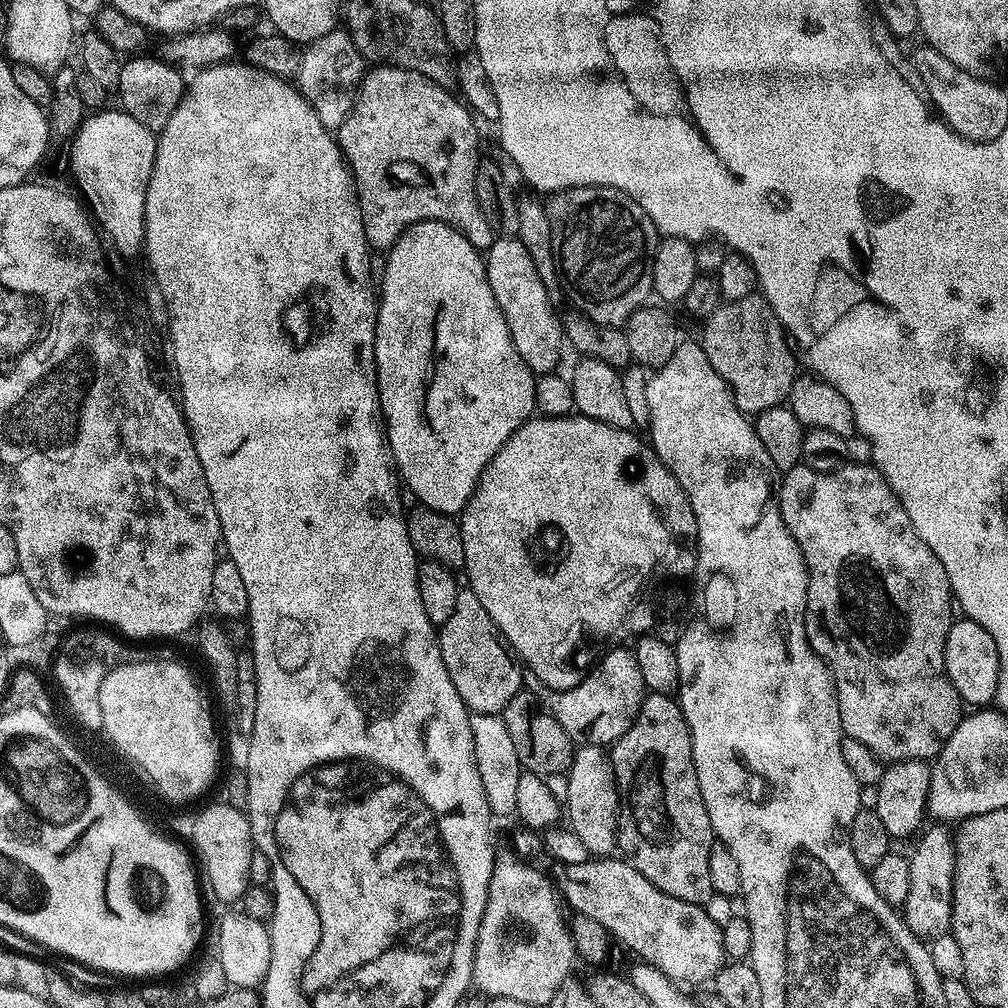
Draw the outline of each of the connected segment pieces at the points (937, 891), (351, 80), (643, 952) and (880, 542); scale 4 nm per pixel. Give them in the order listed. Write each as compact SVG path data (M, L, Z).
M932 826L925 827L919 833L920 841L916 844L916 849L908 856L910 866L910 892L902 905L902 919L904 925L916 936L931 942L937 936L945 935L952 926L952 870L956 865L956 854L954 849L954 836L951 831L947 832L947 827Z
M334 30L303 49L294 84L314 114L318 114L318 122L326 129L339 130L354 106L365 71L364 56L356 49L347 31Z
M590 858L587 862L578 862L555 869L554 882L558 891L573 913L580 913L586 918L594 918L608 931L613 941L621 940L636 956L641 956L645 965L659 970L664 976L681 985L700 984L703 980L711 981L716 971L724 967L726 957L722 946L722 927L706 914L703 906L682 902L654 886L635 866L623 858Z
M803 462L796 465L790 471L783 473L778 480L778 499L780 513L786 530L798 542L798 546L804 555L804 564L808 568L808 593L806 594L806 610L804 611L804 629L810 646L827 664L832 680L836 683L836 701L840 711L840 726L843 735L855 738L862 742L862 746L874 750L879 760L895 762L898 760L922 760L931 761L940 753L942 746L954 734L954 730L962 719L962 701L958 690L950 682L950 678L944 669L944 647L946 646L946 634L950 630L954 619L954 597L952 587L948 581L946 570L942 562L922 542L922 538L914 530L902 502L894 494L894 490L886 482L886 478L880 473L879 468L871 463L852 464L845 462L832 472L819 472L808 468Z

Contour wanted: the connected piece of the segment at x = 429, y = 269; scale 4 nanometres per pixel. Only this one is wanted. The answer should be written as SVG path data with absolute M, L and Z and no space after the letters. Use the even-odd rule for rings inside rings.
M423 220L411 224L387 249L385 277L378 286L378 307L376 310L376 381L380 387L380 410L384 414L384 427L388 438L388 451L392 453L392 463L403 486L409 487L417 495L419 503L430 510L438 510L447 516L456 516L463 512L472 496L482 470L502 450L502 446L517 432L527 420L533 419L536 412L534 386L536 376L522 362L518 350L514 350L514 342L510 338L510 330L506 326L506 318L502 314L502 306L498 306L498 298L494 298L494 290L490 290L488 281L488 265L485 257L456 228L437 220Z

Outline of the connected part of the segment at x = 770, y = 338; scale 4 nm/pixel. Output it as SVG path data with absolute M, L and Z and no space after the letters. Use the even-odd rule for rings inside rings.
M753 294L721 303L703 324L706 358L710 358L710 366L722 374L734 394L734 402L743 412L759 414L779 408L787 401L798 375L796 356L792 353L789 333L784 331L763 295Z

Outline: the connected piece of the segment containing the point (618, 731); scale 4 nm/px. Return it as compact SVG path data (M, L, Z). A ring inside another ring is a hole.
M612 646L597 659L594 667L578 686L565 692L548 688L537 676L525 675L523 691L534 694L541 705L556 719L558 726L566 730L573 745L598 744L611 746L616 743L634 722L642 706L646 689L642 682L642 670L638 670L638 658L628 646Z

